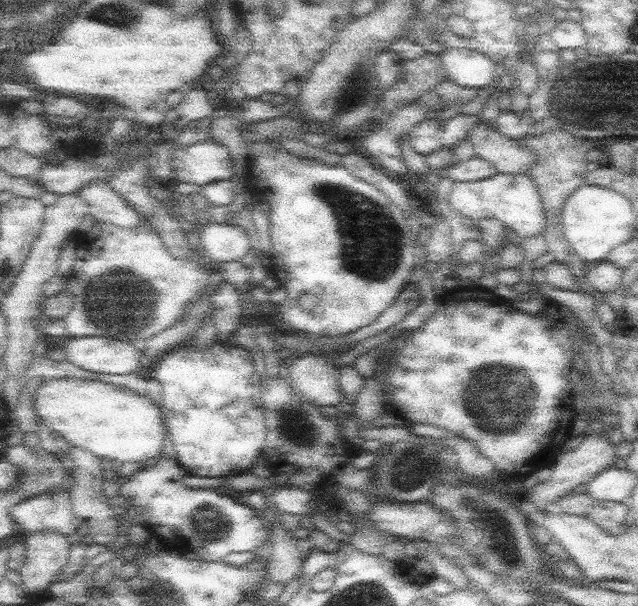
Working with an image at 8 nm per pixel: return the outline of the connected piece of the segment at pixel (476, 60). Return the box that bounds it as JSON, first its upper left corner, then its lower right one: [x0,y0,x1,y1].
[440,48,498,88]

